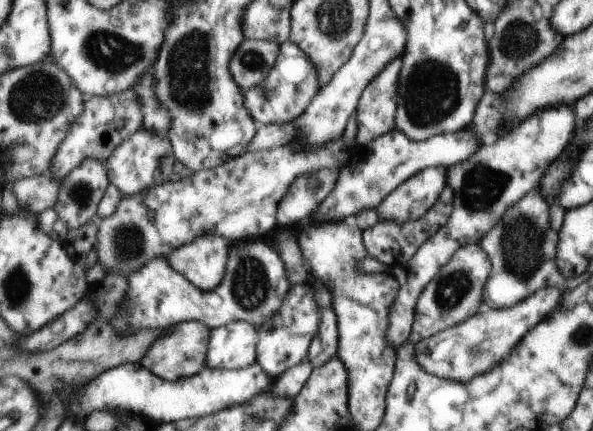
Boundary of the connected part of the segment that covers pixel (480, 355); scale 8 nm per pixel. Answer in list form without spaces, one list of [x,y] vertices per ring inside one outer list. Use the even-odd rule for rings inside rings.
[[[546,287],[513,306],[496,305],[492,308],[483,308],[465,322],[457,323],[457,326],[419,341],[414,345],[415,359],[427,373],[451,381],[469,383],[477,378],[477,375],[493,369],[503,359],[508,359],[529,331],[560,307],[561,295],[559,289]]]

